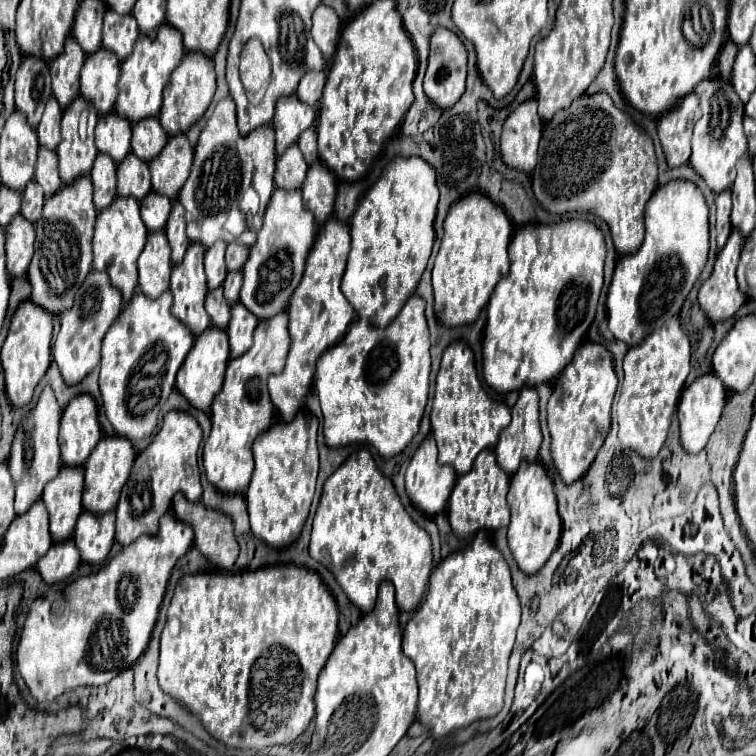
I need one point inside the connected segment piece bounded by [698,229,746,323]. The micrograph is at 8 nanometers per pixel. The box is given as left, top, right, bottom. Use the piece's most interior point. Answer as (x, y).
(719, 297)

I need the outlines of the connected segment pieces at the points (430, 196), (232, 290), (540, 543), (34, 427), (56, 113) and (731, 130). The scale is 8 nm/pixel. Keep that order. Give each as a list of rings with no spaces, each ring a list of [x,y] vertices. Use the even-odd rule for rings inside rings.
[[[420,157],[392,159],[374,187],[360,199],[350,221],[352,251],[342,279],[342,293],[346,293],[358,319],[386,329],[416,291],[434,245],[436,205],[436,173]]]
[[[240,271],[228,273],[228,277],[226,277],[226,281],[224,281],[224,295],[226,295],[226,299],[230,301],[230,305],[238,303],[240,287],[242,287],[242,273],[240,273]]]
[[[522,463],[518,473],[510,481],[508,505],[512,511],[512,521],[508,527],[508,545],[512,549],[518,567],[526,575],[534,575],[544,567],[552,551],[558,547],[562,531],[562,519],[558,515],[554,485],[540,463],[528,463],[528,465]]]
[[[46,387],[40,395],[40,401],[32,413],[26,415],[26,419],[20,423],[18,433],[12,443],[12,453],[8,459],[10,475],[16,485],[16,515],[26,513],[34,501],[40,499],[42,489],[50,479],[54,479],[62,467],[60,459],[60,445],[58,445],[58,427],[60,427],[60,415],[62,409],[58,407],[54,393],[50,387]]]
[[[52,97],[46,103],[46,111],[44,111],[42,121],[40,121],[38,129],[36,129],[40,145],[46,147],[46,149],[50,149],[50,151],[56,151],[58,143],[62,141],[62,135],[60,135],[60,119],[62,119],[62,109],[60,109],[58,101]]]
[[[706,79],[696,87],[696,93],[702,103],[702,117],[696,121],[692,135],[692,155],[690,167],[706,181],[706,185],[714,193],[722,193],[732,187],[736,177],[736,161],[746,155],[748,143],[742,131],[744,119],[744,103],[732,89],[728,81],[722,79]]]

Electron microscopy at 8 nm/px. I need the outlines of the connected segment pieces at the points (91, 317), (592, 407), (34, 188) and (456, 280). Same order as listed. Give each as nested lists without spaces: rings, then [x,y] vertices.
[[[92,271],[86,283],[78,289],[74,307],[60,315],[60,333],[54,341],[52,355],[60,367],[60,373],[66,385],[78,385],[98,363],[100,363],[100,343],[122,311],[122,293],[114,289],[106,277],[106,273]]]
[[[584,343],[554,383],[554,391],[548,401],[548,429],[552,435],[550,451],[564,483],[578,481],[590,469],[596,453],[600,451],[610,431],[610,405],[614,391],[616,373],[612,355],[602,345]]]
[[[30,181],[22,193],[22,207],[20,213],[30,221],[36,223],[44,205],[44,191],[36,181]]]
[[[470,193],[456,201],[444,221],[444,239],[434,261],[432,285],[436,299],[436,317],[446,327],[470,325],[490,301],[490,293],[508,273],[508,243],[512,239],[512,221],[494,201],[482,193]]]

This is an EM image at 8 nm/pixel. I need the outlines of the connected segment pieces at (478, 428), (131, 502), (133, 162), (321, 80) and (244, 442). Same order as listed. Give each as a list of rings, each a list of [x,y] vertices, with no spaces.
[[[454,341],[446,347],[442,357],[430,419],[432,437],[436,439],[440,451],[438,461],[452,465],[458,475],[468,473],[476,455],[482,449],[492,449],[498,441],[500,431],[510,423],[510,409],[500,401],[492,401],[480,381],[470,377],[478,377],[474,353],[464,341]]]
[[[168,411],[154,441],[136,457],[132,477],[122,489],[116,505],[116,541],[120,545],[134,543],[140,535],[158,533],[160,517],[170,509],[172,497],[184,493],[188,501],[202,497],[198,449],[202,443],[202,429],[198,421],[182,411]]]
[[[132,153],[118,165],[118,195],[120,197],[146,197],[150,189],[150,169],[148,163],[138,161]]]
[[[308,71],[300,85],[298,85],[298,91],[296,91],[296,97],[310,105],[310,107],[318,107],[318,101],[322,97],[322,89],[324,89],[324,83],[326,83],[326,73],[324,71]]]
[[[278,313],[266,321],[260,321],[254,331],[252,347],[238,359],[232,359],[226,369],[222,391],[216,395],[210,411],[212,433],[204,447],[204,469],[208,481],[222,493],[246,493],[254,471],[252,443],[274,423],[274,405],[268,395],[268,377],[282,371],[290,349],[288,317]]]

